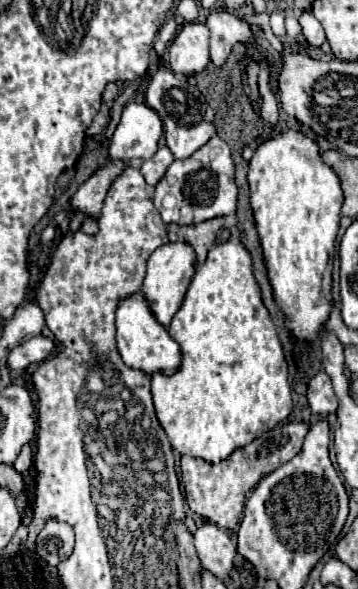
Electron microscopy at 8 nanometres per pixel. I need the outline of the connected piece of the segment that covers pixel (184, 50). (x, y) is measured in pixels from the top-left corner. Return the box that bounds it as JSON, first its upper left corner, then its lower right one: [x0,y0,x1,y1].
[168,24,210,76]

